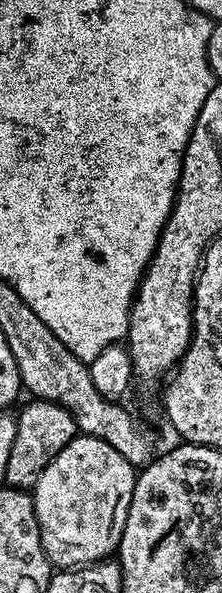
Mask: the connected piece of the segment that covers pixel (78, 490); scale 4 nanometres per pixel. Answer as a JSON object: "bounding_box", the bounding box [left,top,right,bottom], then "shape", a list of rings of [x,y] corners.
{"bounding_box":[32,434,138,568],"shape":[[[81,434],[53,457],[53,462],[43,468],[43,476],[32,488],[35,516],[41,533],[43,552],[57,568],[84,568],[104,562],[118,553],[123,536],[123,524],[127,524],[127,512],[131,508],[131,496],[137,483],[138,471],[111,444],[98,438]]]}

